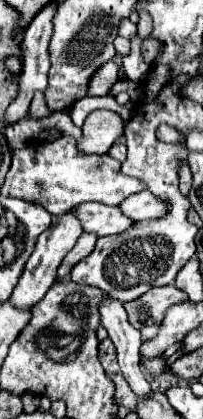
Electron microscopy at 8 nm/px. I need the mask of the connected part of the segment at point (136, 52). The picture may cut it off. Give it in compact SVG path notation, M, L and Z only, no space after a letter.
M136 34L130 38L130 52L126 56L122 56L122 66L126 68L128 80L132 82L140 82L144 78L144 74L148 72L148 64L142 58L142 38Z

